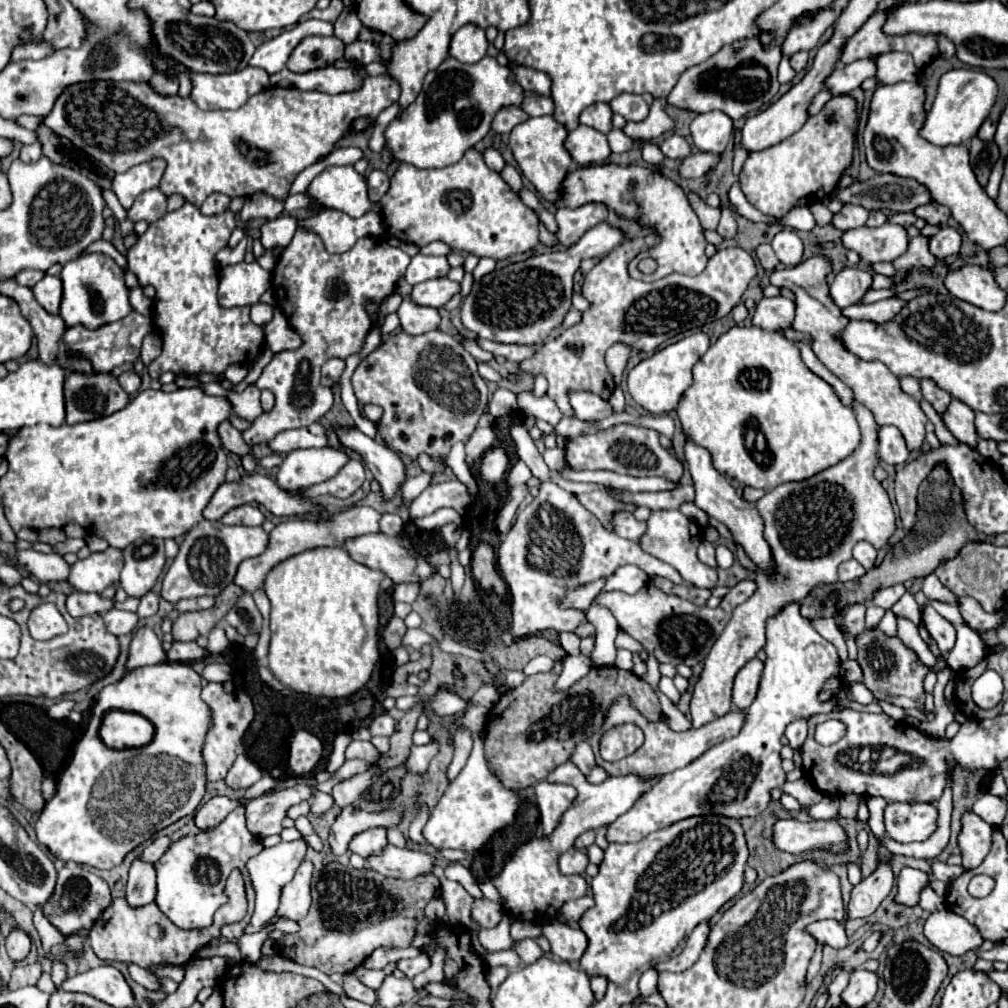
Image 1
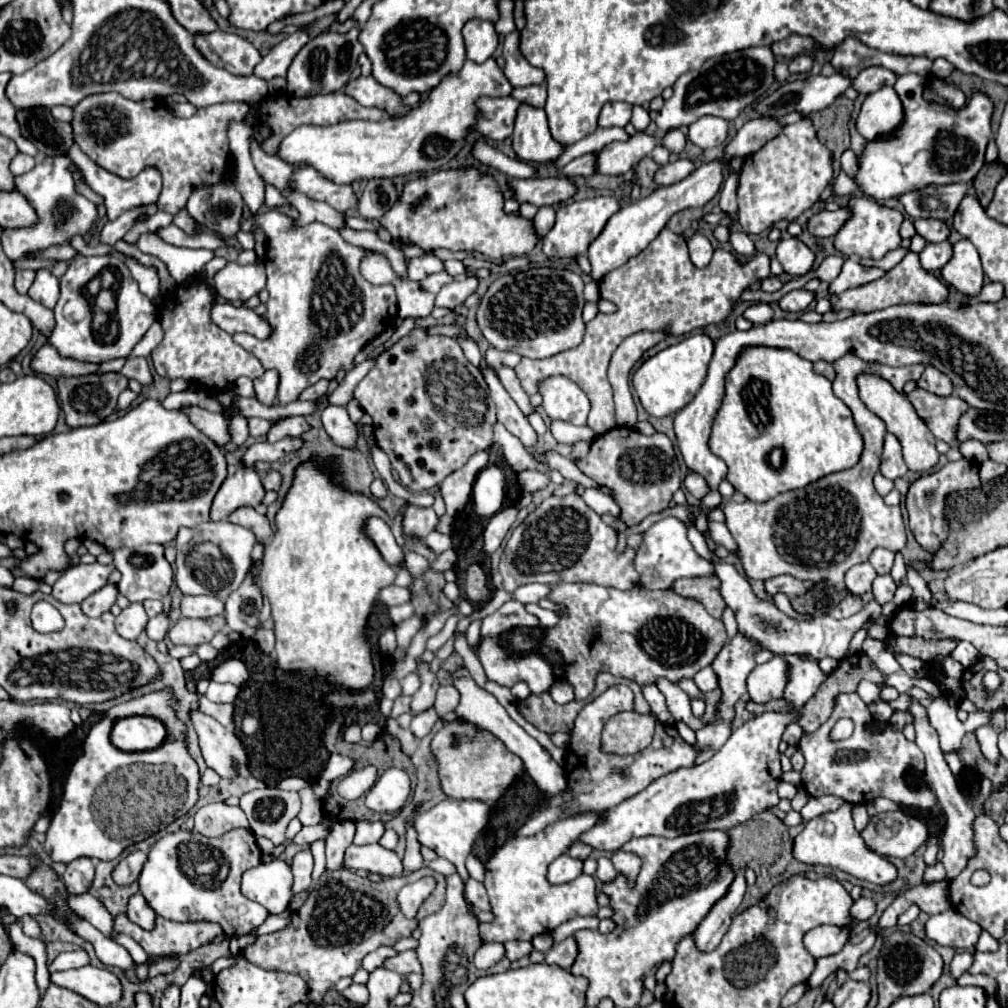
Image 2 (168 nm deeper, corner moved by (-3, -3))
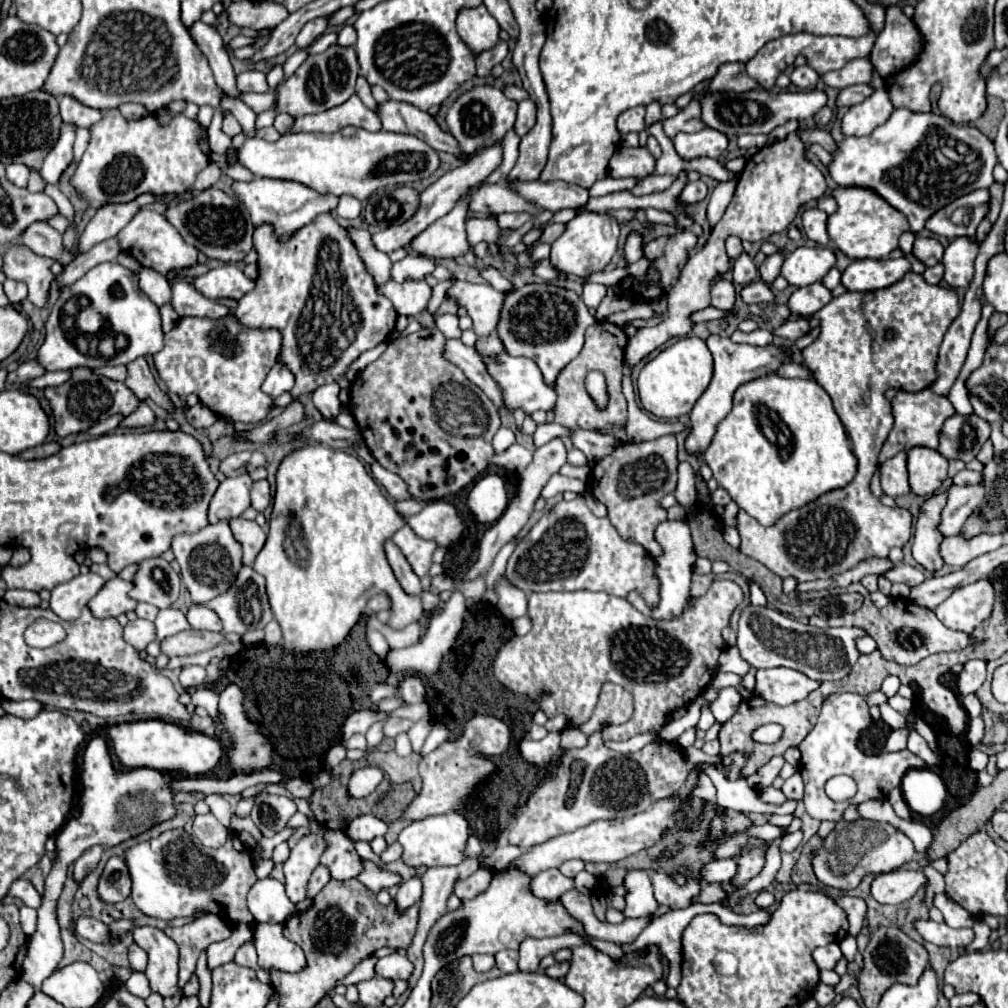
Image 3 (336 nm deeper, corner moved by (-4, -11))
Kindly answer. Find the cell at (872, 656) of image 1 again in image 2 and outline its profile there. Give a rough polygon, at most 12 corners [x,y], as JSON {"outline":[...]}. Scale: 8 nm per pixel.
{"outline":[[915,699],[925,781],[945,811],[941,863],[955,879],[975,855],[975,811],[957,787],[937,731]]}

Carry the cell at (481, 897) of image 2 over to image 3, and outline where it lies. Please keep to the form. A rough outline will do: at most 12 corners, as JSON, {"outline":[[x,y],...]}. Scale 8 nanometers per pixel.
{"outline":[[480,867],[458,881],[454,893],[462,901],[488,889],[492,871]]}

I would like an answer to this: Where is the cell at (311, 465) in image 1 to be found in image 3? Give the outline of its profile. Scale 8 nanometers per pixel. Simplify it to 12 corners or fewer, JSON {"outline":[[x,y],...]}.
{"outline":[[256,481],[250,499],[256,511],[266,509],[272,501],[270,483]]}

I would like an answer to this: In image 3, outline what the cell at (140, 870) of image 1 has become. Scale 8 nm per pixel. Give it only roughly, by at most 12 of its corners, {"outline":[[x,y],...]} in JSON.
{"outline":[[138,925],[134,941],[148,953],[144,975],[162,997],[184,997],[178,947],[160,929]]}

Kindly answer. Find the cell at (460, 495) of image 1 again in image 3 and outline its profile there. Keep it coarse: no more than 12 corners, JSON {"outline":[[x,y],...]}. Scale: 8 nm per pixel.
{"outline":[[404,525],[392,535],[418,577],[428,575],[436,541]]}

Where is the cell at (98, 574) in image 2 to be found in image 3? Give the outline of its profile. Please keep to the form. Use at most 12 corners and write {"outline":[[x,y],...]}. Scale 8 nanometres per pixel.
{"outline":[[86,573],[52,589],[50,609],[64,621],[80,615],[104,587]]}

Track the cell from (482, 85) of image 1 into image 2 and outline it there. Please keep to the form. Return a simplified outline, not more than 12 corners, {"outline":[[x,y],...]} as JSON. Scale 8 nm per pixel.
{"outline":[[465,61],[405,117],[301,125],[277,157],[333,183],[443,167],[477,97],[507,97]]}

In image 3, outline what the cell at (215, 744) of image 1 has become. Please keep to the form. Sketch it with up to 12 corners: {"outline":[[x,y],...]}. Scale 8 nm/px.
{"outline":[[206,795],[210,811],[228,827],[232,807],[220,795]]}

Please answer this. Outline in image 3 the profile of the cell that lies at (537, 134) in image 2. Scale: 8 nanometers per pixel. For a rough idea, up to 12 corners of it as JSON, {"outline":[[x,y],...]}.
{"outline":[[532,99],[518,103],[514,131],[524,137],[536,123]]}

